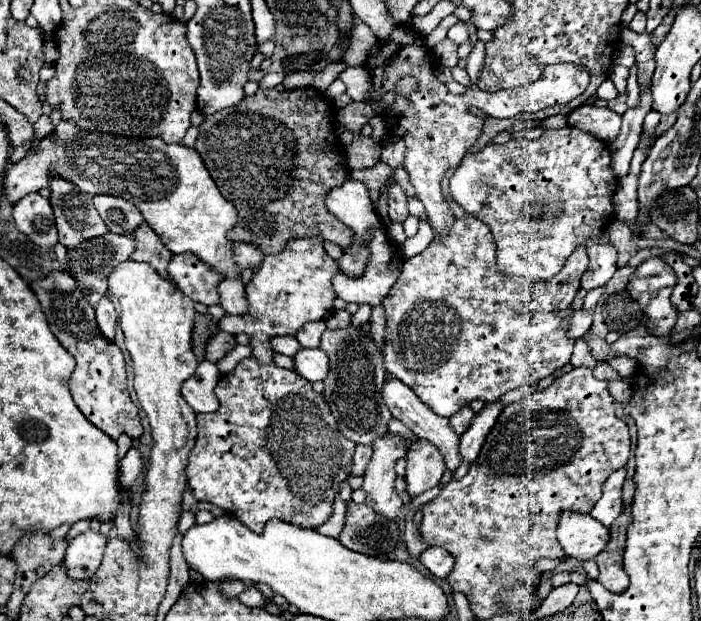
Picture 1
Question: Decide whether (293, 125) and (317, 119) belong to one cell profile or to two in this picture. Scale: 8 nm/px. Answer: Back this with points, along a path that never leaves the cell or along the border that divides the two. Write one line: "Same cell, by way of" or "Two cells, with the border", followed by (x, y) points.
Same cell, by way of (305, 122)

